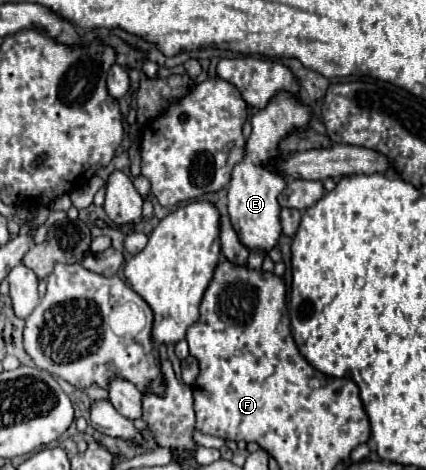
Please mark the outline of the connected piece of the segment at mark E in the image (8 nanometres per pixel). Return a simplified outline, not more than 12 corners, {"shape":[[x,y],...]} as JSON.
{"shape":[[280,93],[252,117],[234,167],[228,217],[250,251],[282,235],[286,177],[270,163],[310,109]]}

